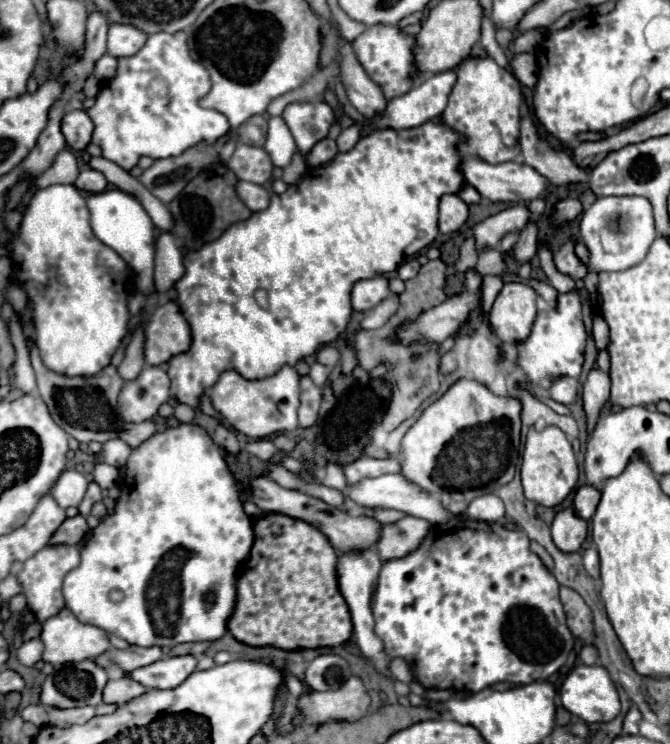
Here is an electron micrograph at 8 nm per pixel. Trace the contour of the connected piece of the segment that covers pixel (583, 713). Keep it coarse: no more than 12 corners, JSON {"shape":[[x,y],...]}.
{"shape":[[576,666],[560,688],[562,706],[592,722],[620,712],[606,668]]}

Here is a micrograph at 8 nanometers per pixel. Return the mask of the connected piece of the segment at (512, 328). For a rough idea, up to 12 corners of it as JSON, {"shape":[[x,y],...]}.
{"shape":[[508,282],[490,310],[502,344],[530,336],[536,292]]}

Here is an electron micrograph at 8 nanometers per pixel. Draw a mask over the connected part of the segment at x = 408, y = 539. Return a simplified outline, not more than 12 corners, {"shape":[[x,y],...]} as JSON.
{"shape":[[404,516],[384,526],[382,560],[414,552],[430,532],[426,520]]}

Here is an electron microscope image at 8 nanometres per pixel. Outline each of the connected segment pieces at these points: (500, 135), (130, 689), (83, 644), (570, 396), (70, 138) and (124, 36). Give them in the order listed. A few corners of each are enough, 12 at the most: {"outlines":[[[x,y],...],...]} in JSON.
{"outlines":[[[466,58],[442,114],[464,154],[520,154],[520,82]],[[130,676],[110,680],[102,700],[126,704],[146,688]],[[68,608],[44,622],[50,664],[94,660],[108,634]],[[562,376],[550,386],[550,396],[560,404],[578,398],[580,380]],[[82,110],[66,112],[62,134],[68,148],[84,150],[94,124]],[[134,26],[108,28],[108,54],[134,56],[146,34]]]}

